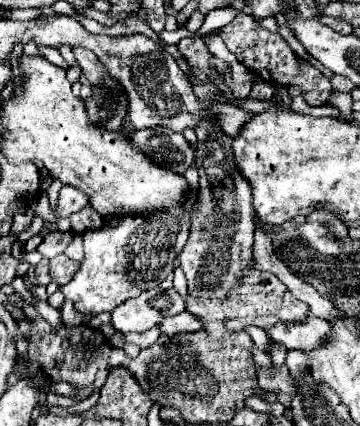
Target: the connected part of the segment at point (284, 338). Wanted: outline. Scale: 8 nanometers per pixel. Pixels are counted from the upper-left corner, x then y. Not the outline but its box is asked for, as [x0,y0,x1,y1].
[265,314,329,352]

